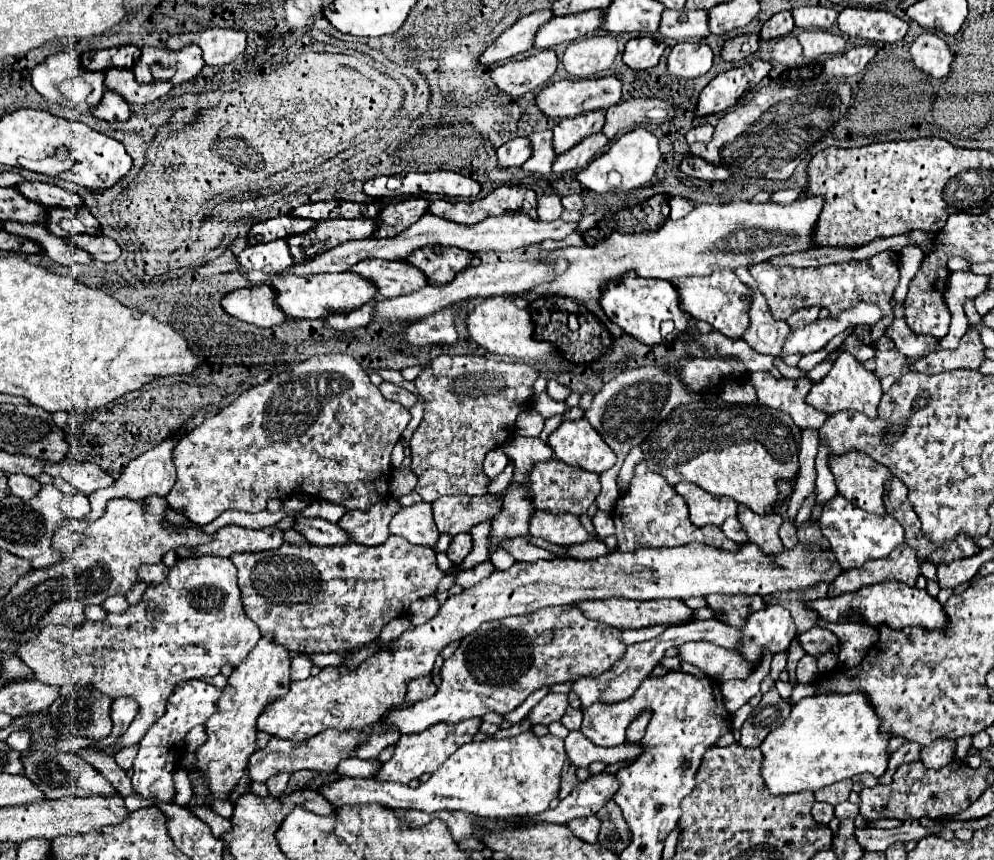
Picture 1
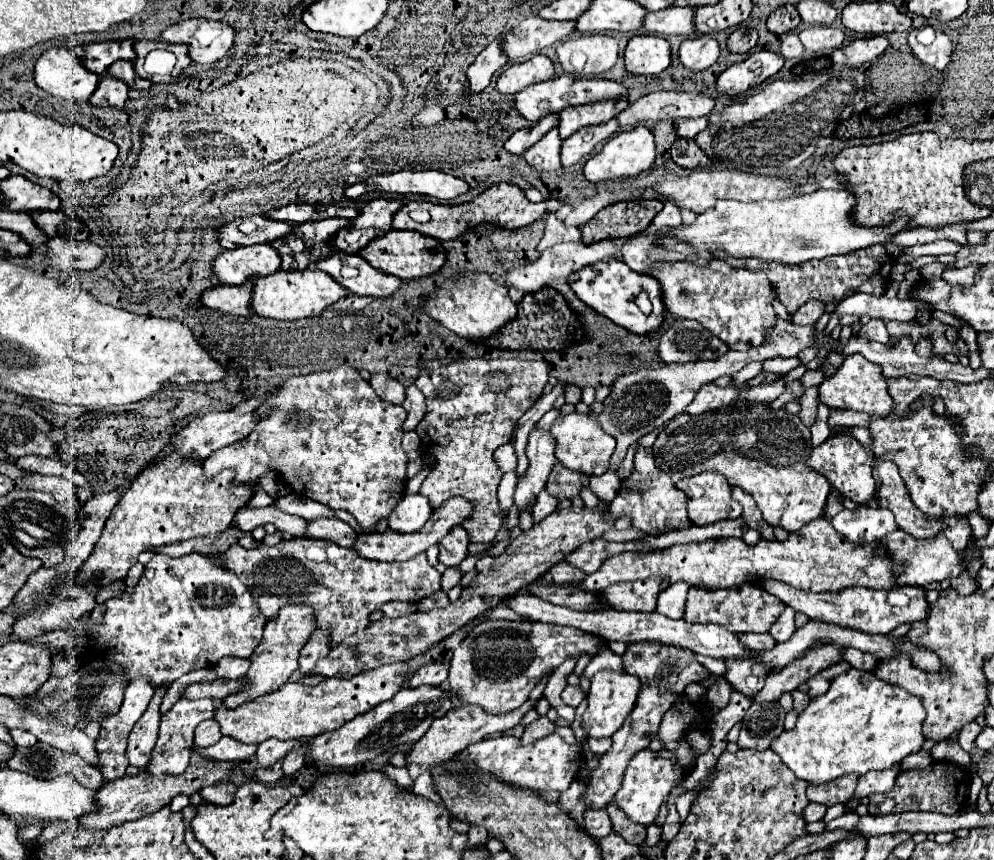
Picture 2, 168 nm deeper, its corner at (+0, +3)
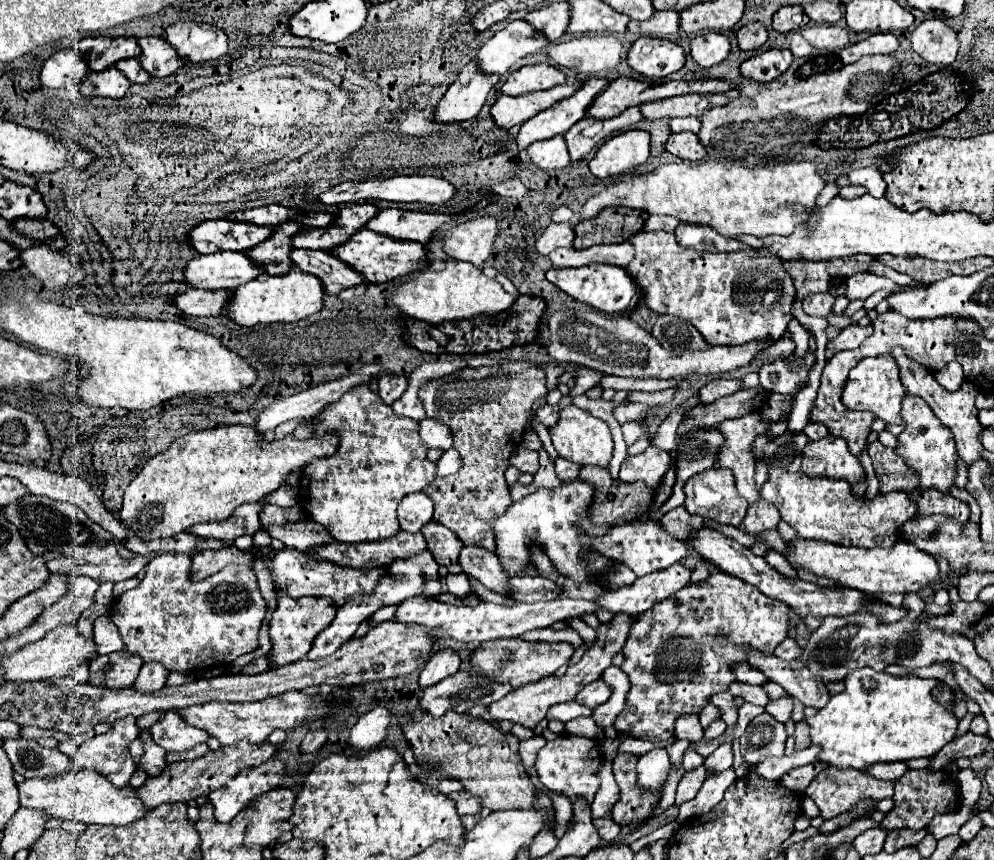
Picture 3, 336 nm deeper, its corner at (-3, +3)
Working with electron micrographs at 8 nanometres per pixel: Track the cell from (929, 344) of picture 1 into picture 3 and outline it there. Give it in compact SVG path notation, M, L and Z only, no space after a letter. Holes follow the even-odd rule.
M850 324L848 328L842 330L842 336L838 336L838 344L828 344L828 350L826 350L826 358L834 356L836 352L840 350L854 350L858 348L868 336L874 334L874 328L872 324L870 326L856 326L856 324Z

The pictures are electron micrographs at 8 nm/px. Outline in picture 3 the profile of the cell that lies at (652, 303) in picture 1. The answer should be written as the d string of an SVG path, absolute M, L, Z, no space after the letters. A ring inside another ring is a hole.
M588 264L582 268L552 268L548 270L546 278L556 284L560 290L570 294L582 304L588 304L600 312L606 314L624 314L638 306L638 302L644 298L642 288L634 282L634 278L620 266L610 264Z

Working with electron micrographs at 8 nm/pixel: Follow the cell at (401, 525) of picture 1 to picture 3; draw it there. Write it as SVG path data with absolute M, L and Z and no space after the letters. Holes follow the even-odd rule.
M416 492L406 496L398 504L398 522L404 532L420 532L428 522L432 522L434 502L424 494Z

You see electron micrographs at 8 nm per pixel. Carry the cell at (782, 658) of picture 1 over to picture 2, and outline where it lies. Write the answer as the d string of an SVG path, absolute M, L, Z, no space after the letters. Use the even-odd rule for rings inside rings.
M779 702L753 704L741 722L741 734L737 742L739 748L767 750L783 732L783 720L785 710L779 706Z

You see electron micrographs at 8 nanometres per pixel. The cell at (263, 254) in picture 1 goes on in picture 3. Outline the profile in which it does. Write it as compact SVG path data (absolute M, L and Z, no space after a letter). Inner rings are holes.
M216 252L214 256L198 256L186 266L186 280L194 288L222 290L238 288L254 276L260 276L264 268L254 264L244 252Z

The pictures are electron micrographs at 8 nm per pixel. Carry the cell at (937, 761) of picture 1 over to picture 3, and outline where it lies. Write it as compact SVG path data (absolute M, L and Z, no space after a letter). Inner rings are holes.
M898 762L898 764L876 764L874 768L870 768L870 774L874 778L880 778L880 780L896 780L900 778L904 772L908 770L908 764L906 762Z

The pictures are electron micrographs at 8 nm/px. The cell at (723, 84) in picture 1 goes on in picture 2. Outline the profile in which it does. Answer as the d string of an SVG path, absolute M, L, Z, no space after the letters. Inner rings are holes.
M763 50L751 54L747 60L729 66L719 78L717 78L717 88L723 94L741 94L749 90L755 84L761 84L763 80L775 76L783 68L783 56Z

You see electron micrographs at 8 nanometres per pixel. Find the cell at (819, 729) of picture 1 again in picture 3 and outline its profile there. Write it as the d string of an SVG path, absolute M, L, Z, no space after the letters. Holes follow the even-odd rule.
M858 668L844 678L844 692L830 696L830 702L812 718L806 718L810 726L810 742L820 746L818 762L830 768L856 768L866 770L878 762L912 760L936 754L944 744L954 738L958 720L954 712L942 708L934 696L932 688L938 686L936 680L924 680L916 676L888 676L872 668Z

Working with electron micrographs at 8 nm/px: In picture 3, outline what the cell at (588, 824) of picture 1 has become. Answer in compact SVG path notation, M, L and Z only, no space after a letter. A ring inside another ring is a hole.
M604 816L604 818L594 818L592 822L594 822L594 828L598 830L600 838L606 840L606 842L614 840L614 838L618 836L618 832L620 832L620 826L618 826L612 818L608 818L608 816Z

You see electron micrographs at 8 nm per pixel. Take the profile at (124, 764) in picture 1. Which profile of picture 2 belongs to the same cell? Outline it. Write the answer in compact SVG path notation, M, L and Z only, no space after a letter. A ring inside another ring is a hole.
M163 685L155 691L141 720L131 730L127 754L129 754L129 762L137 768L145 768L147 760L151 760L151 748L155 746L161 718L160 706L167 690L168 685Z

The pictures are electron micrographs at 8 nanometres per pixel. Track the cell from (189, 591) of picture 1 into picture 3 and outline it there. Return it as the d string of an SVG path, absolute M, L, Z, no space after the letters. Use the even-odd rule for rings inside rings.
M164 554L164 556L152 558L150 564L148 564L148 568L146 568L144 580L142 580L136 588L132 588L132 590L124 592L122 596L118 596L118 598L114 600L114 604L110 606L110 612L108 612L110 618L112 618L112 622L118 626L120 636L122 636L122 640L124 640L124 648L128 648L128 652L138 654L138 656L142 658L142 662L158 662L158 664L162 664L162 666L164 666L166 670L170 670L170 672L192 672L192 670L198 670L198 666L202 666L202 670L206 670L206 668L216 666L216 664L228 666L228 664L232 664L238 656L256 650L256 648L258 648L258 628L260 628L260 624L262 624L262 620L264 620L264 616L266 616L266 608L268 608L268 606L266 606L266 600L262 598L262 594L260 594L260 590L258 590L256 574L254 574L254 570L252 570L250 566L226 566L226 568L220 570L218 574L212 574L212 576L200 580L200 582L194 582L194 580L190 578L190 576L192 576L190 570L192 570L192 556L186 556L186 554Z

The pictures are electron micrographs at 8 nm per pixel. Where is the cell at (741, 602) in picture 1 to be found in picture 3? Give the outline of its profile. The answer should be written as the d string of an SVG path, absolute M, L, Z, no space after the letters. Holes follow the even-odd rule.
M712 572L706 580L682 588L682 592L676 592L674 596L662 600L662 604L656 604L654 608L642 612L642 616L636 616L630 626L628 640L622 648L624 662L620 666L630 678L630 696L626 712L618 716L614 728L630 738L640 738L650 742L664 742L674 738L674 720L680 714L688 712L698 714L712 694L726 692L728 684L736 680L730 668L734 662L746 660L746 656L742 656L742 646L750 644L760 652L772 654L772 650L786 636L788 636L786 604L770 600L768 596L758 592L758 588L754 588L752 584L736 580L734 576L724 572ZM716 634L728 636L730 642L736 646L716 646L714 644Z

